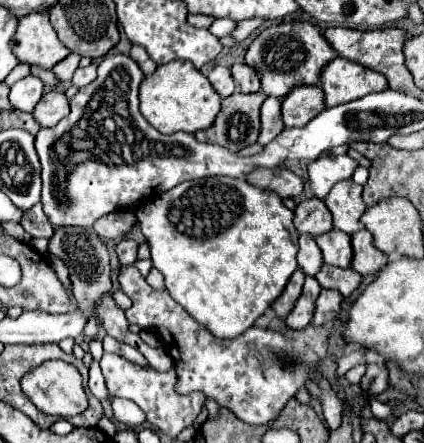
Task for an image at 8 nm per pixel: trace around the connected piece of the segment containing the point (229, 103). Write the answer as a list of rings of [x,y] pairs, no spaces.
[[[235,92],[221,102],[221,112],[209,130],[195,132],[199,142],[213,142],[231,152],[257,142],[261,132],[259,108],[267,96],[263,92],[243,94]]]

